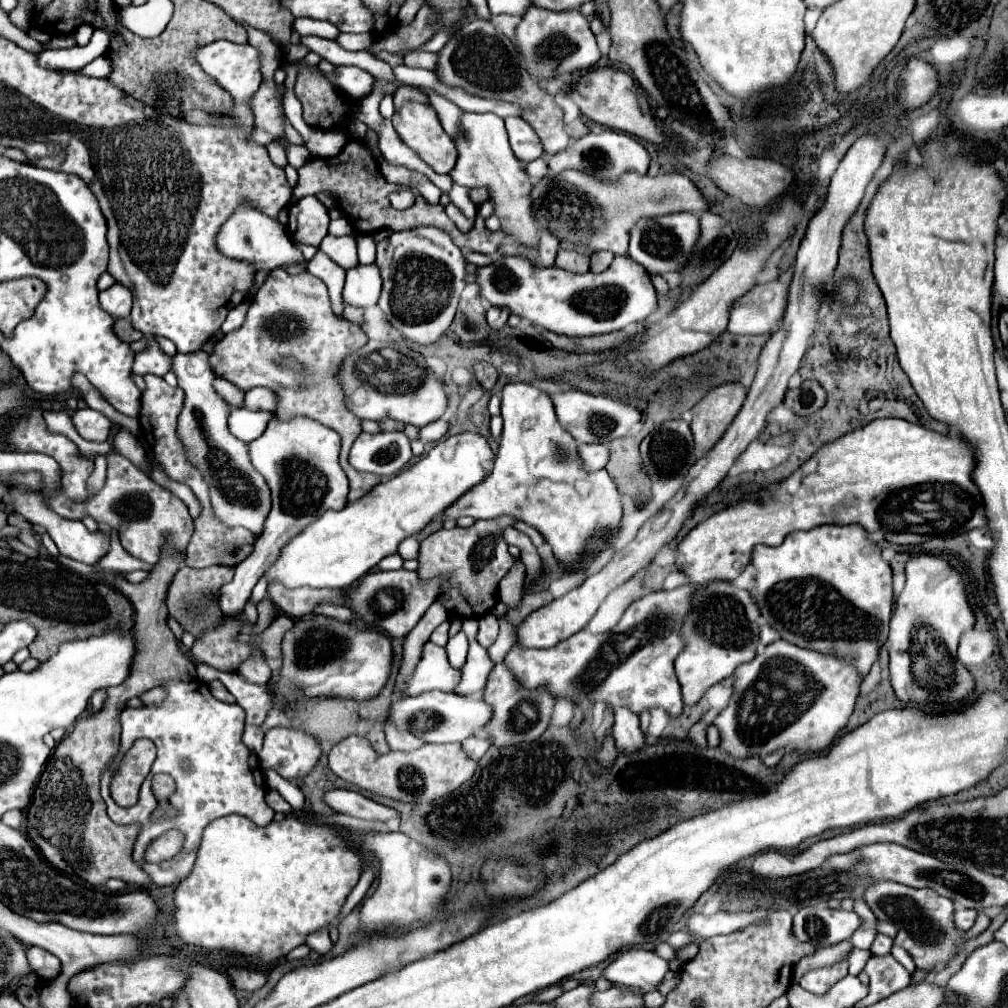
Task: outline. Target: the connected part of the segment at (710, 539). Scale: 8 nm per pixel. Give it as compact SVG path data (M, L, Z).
M899 418L873 420L821 446L791 476L783 478L775 488L769 488L769 496L765 496L761 504L745 500L745 504L733 504L733 508L725 508L701 522L681 540L675 564L699 586L711 580L731 582L751 562L751 552L757 544L779 546L793 530L811 530L821 524L859 524L867 532L881 530L893 544L923 544L933 538L957 536L987 524L981 494L971 480L973 466L975 454L959 436L943 436Z

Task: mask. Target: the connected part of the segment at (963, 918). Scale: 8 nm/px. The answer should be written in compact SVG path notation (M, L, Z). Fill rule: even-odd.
M961 908L961 910L955 910L955 914L953 914L953 924L957 924L957 930L965 932L965 930L969 930L969 928L973 926L975 918L977 918L977 912L975 912L975 910L965 910L965 908Z

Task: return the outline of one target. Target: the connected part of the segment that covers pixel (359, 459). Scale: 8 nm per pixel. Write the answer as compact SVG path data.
M361 432L349 452L349 464L359 472L395 476L411 460L409 438L403 432Z

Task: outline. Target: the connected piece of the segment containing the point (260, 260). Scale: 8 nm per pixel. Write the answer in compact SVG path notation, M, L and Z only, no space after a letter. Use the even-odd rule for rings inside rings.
M241 202L235 212L229 216L229 220L221 226L217 234L217 250L233 260L243 260L259 270L275 270L279 266L295 266L305 264L301 250L295 248L291 238L287 236L285 228L279 224L279 220L269 218L263 214L253 202Z

